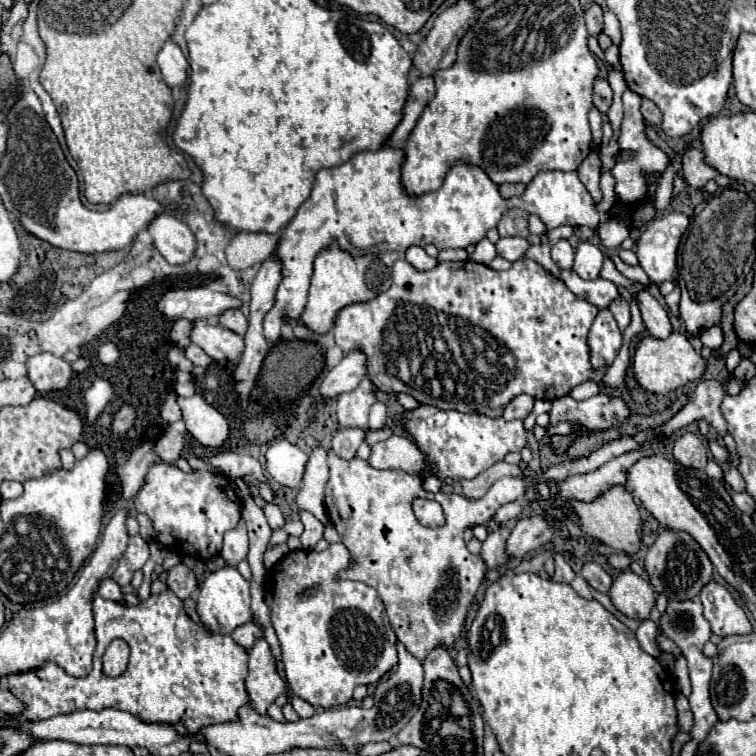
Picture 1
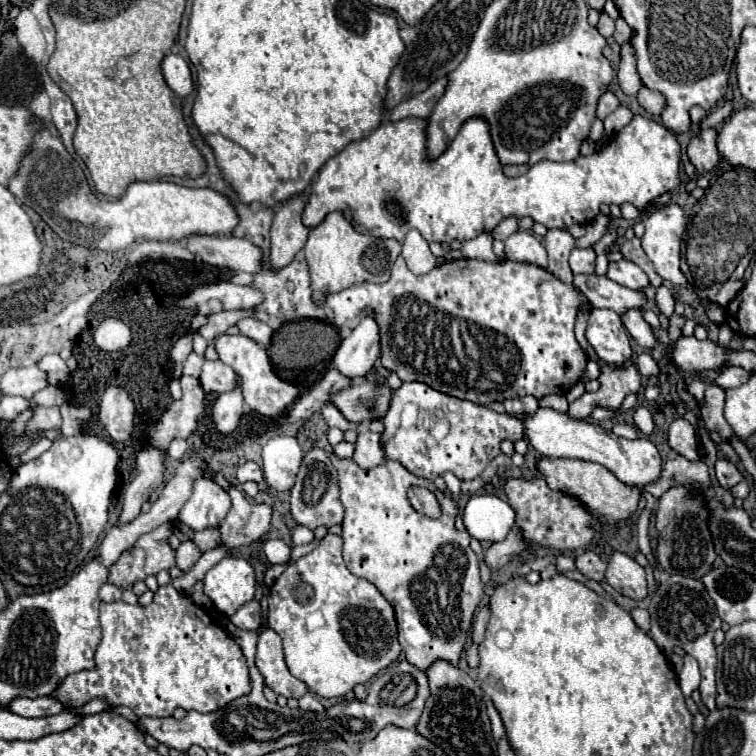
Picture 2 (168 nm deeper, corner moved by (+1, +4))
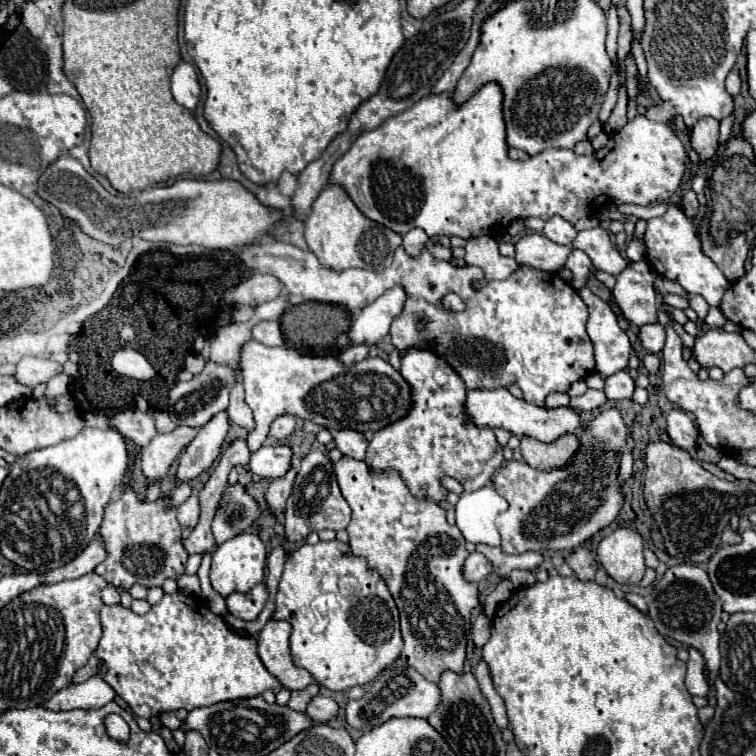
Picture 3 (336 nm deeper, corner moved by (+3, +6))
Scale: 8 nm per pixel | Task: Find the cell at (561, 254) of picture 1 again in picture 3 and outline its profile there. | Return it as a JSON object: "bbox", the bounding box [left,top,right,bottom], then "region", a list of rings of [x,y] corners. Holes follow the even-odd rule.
{"bbox":[544,215,576,247],"region":[[[556,215],[556,217],[552,217],[550,221],[546,221],[546,225],[544,225],[544,235],[546,235],[550,241],[558,243],[558,245],[570,247],[572,241],[574,241],[574,237],[576,237],[576,229],[574,229],[566,219],[562,219],[562,217]]]}

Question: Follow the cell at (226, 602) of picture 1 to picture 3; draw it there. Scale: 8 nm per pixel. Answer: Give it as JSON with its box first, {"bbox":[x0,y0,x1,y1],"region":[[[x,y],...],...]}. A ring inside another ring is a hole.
{"bbox":[210,533,266,597],"region":[[[240,533],[222,543],[212,553],[212,567],[210,567],[212,587],[222,597],[228,597],[232,593],[248,593],[254,585],[258,585],[264,579],[264,565],[266,565],[264,543],[254,533]]]}

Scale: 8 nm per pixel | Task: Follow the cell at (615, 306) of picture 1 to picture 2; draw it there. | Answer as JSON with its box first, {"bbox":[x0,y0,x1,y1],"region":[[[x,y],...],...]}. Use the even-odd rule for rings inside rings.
{"bbox":[622,311,658,349],"region":[[[628,311],[628,315],[622,315],[622,323],[628,329],[628,333],[636,339],[636,343],[642,345],[644,349],[654,349],[658,345],[652,327],[644,321],[640,311]]]}

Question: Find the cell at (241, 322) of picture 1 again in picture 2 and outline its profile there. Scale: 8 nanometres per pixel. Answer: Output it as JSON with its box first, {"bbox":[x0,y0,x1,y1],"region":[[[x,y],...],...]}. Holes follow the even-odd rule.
{"bbox":[236,317,274,349],"region":[[[248,317],[248,319],[240,319],[236,325],[240,327],[240,333],[242,333],[242,335],[254,339],[256,343],[260,343],[260,345],[266,347],[266,349],[270,347],[270,339],[272,339],[272,333],[274,333],[274,331],[272,331],[266,323]]]}

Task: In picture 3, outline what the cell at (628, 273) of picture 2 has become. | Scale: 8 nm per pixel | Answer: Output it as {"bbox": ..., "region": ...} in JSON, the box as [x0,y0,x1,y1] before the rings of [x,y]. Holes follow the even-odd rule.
{"bbox":[572,227,628,277],"region":[[[604,227],[580,231],[576,235],[576,239],[572,241],[572,247],[584,251],[592,259],[592,265],[596,269],[606,271],[614,277],[618,273],[622,273],[622,269],[626,269],[626,265],[628,265],[628,261],[616,251],[616,247]]]}

